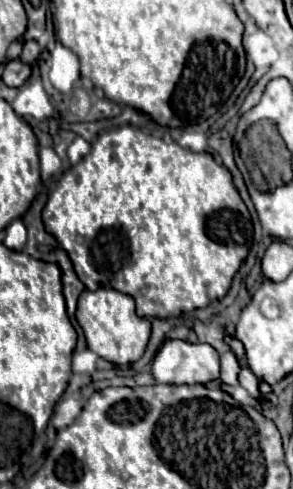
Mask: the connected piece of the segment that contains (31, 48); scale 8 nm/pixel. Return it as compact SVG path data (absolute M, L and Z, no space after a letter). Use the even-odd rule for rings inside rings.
M26 41L24 43L24 49L22 49L22 55L20 55L20 61L32 65L36 59L40 57L40 47L36 41Z

